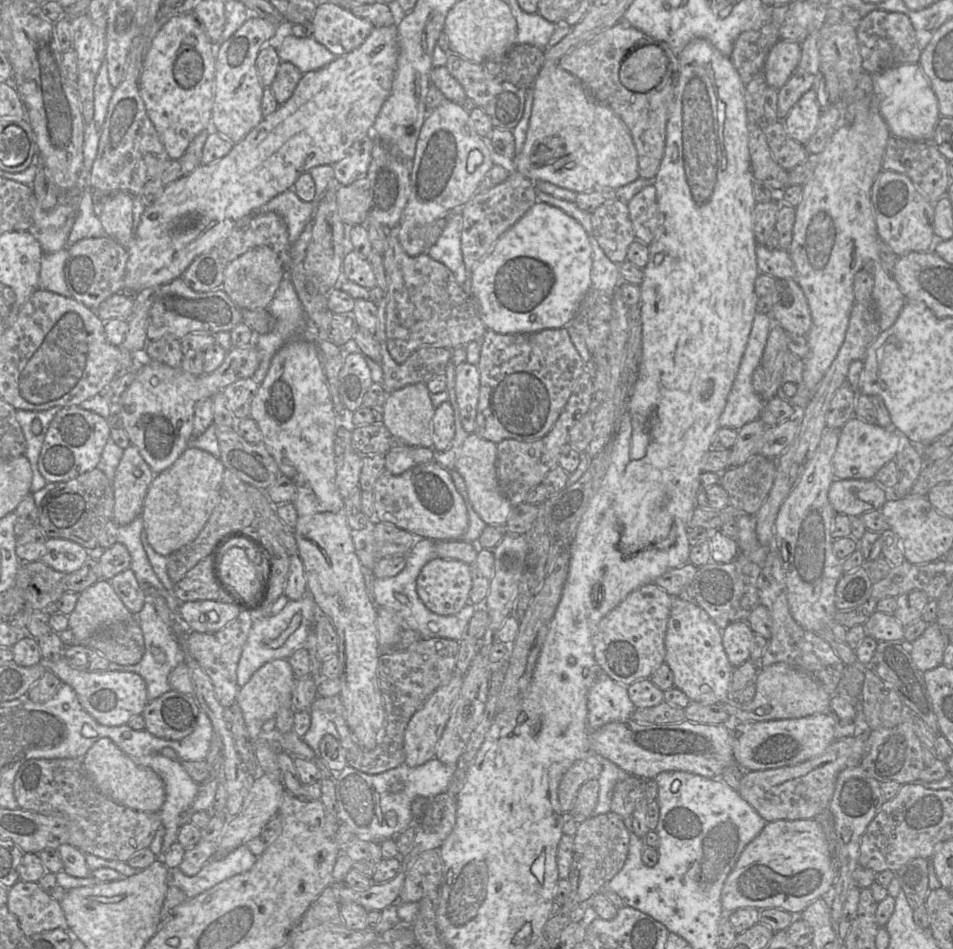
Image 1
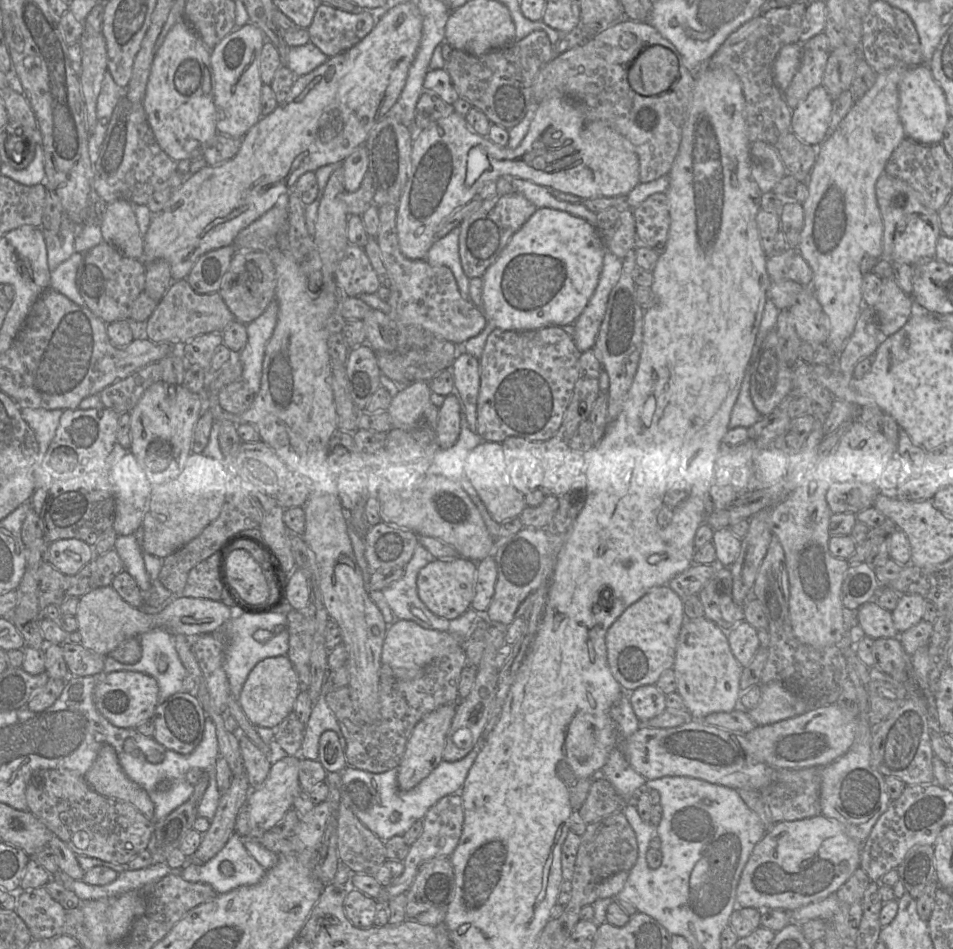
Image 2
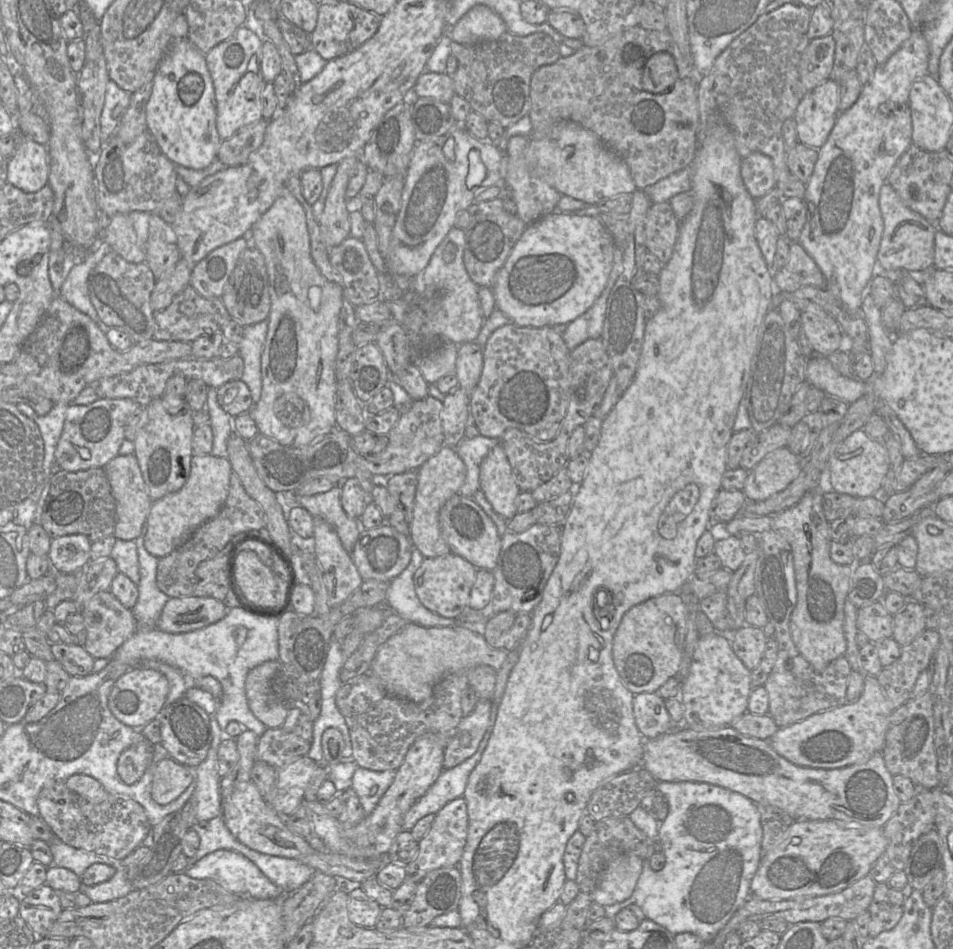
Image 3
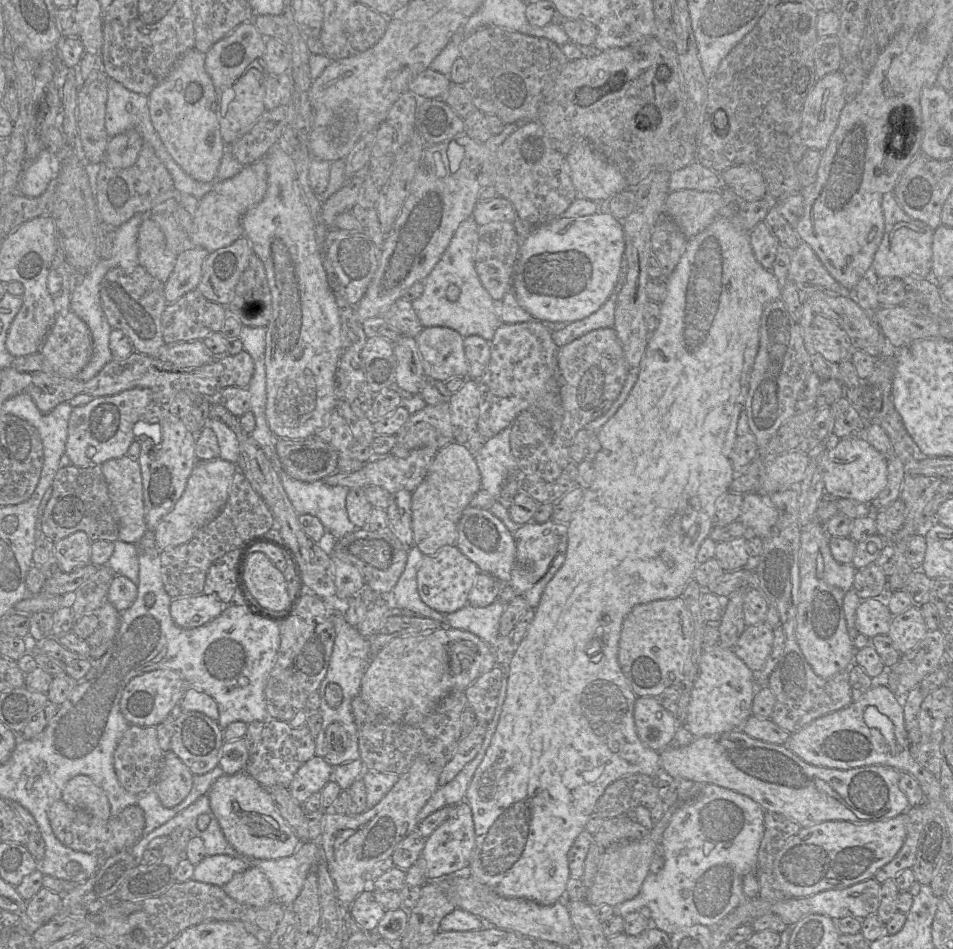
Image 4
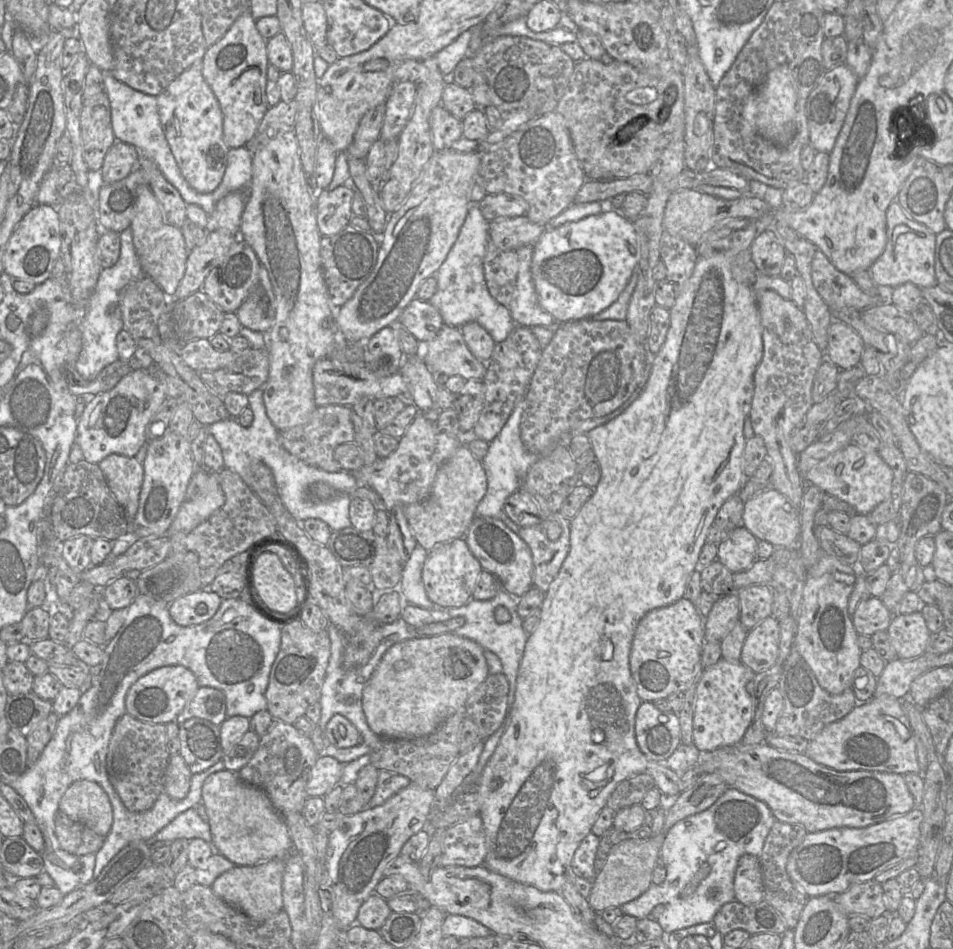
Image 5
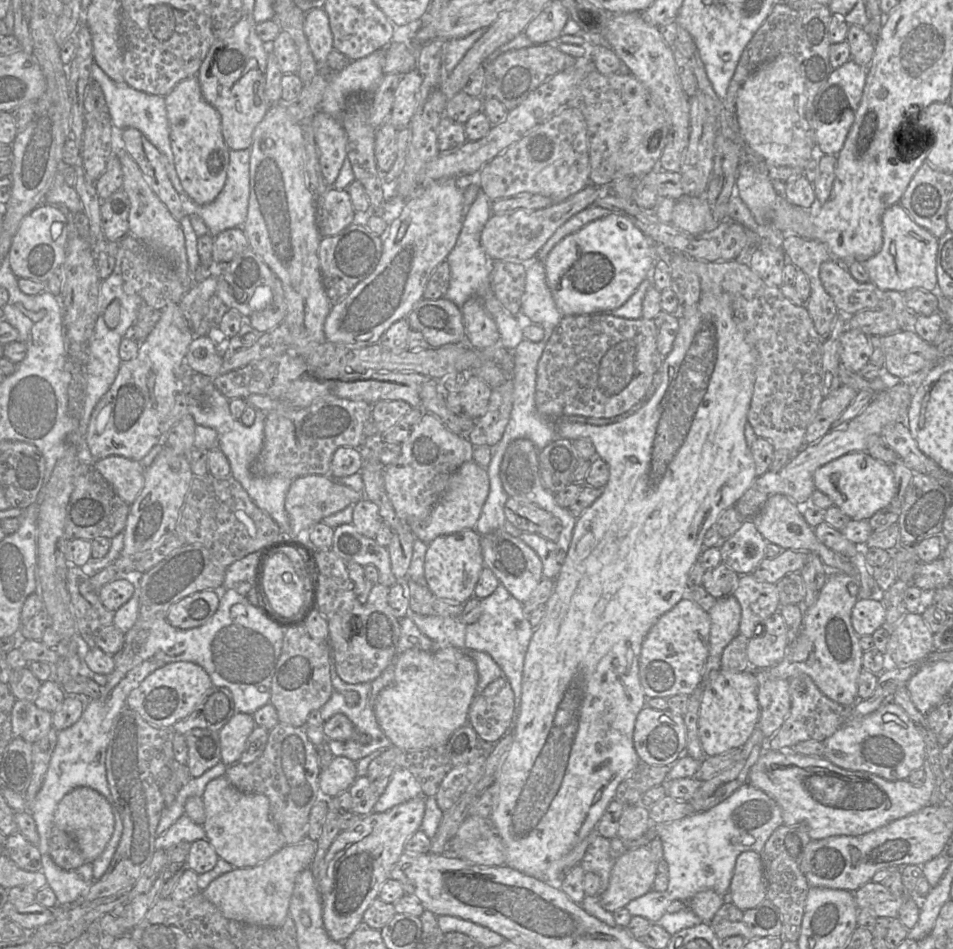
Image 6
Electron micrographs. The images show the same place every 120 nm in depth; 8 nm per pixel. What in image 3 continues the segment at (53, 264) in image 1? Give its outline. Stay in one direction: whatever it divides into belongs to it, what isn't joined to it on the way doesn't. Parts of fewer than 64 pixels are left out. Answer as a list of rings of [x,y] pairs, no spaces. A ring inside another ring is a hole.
[[[98,242],[88,250],[88,254],[76,263],[70,270],[66,280],[60,288],[59,295],[77,310],[89,316],[106,334],[109,327],[99,318],[88,291],[88,276],[90,271],[109,253],[111,248],[106,242]]]

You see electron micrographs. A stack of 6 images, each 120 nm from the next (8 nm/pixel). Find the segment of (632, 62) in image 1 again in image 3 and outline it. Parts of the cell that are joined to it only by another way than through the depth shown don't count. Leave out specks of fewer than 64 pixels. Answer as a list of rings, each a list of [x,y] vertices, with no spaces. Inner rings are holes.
[[[666,51],[653,54],[646,62],[642,75],[644,90],[662,93],[670,89],[678,77],[674,58]]]

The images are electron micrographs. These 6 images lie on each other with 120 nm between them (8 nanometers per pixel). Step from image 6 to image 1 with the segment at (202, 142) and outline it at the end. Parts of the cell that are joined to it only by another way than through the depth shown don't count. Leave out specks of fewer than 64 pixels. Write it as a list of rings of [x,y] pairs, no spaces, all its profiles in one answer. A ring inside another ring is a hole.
[[[192,12],[165,21],[144,54],[139,91],[147,115],[171,160],[178,160],[190,142],[211,127],[215,49]]]

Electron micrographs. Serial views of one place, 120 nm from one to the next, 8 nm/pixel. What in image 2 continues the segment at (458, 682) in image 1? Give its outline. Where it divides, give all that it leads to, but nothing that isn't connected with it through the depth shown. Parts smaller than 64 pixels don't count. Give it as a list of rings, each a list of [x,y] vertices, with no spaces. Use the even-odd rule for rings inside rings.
[[[446,704],[426,714],[414,727],[398,766],[397,783],[401,790],[409,791],[425,779],[443,760],[445,740],[455,715],[457,704]]]

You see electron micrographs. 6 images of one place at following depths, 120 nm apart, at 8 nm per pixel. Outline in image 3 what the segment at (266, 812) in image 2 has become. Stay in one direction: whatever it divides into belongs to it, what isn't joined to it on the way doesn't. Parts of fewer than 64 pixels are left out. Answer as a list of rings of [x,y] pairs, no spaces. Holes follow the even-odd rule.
[[[303,756],[277,771],[275,797],[268,802],[280,816],[293,813],[304,800],[307,785],[319,765]]]

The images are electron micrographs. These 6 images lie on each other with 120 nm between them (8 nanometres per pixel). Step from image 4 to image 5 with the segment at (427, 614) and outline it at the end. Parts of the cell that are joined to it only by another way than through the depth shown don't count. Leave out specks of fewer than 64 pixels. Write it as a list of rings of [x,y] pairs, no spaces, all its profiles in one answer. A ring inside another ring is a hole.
[[[417,544],[408,559],[403,565],[402,578],[398,590],[404,600],[405,604],[412,604],[427,610],[446,610],[435,605],[428,598],[423,581],[422,568],[426,559],[428,551]]]

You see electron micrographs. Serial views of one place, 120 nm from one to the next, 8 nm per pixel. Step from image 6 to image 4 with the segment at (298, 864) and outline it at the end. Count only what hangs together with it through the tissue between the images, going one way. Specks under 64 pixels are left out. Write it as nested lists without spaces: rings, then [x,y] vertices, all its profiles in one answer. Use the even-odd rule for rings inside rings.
[[[248,867],[221,888],[237,902],[253,907],[262,908],[276,901],[267,876],[258,867]]]

